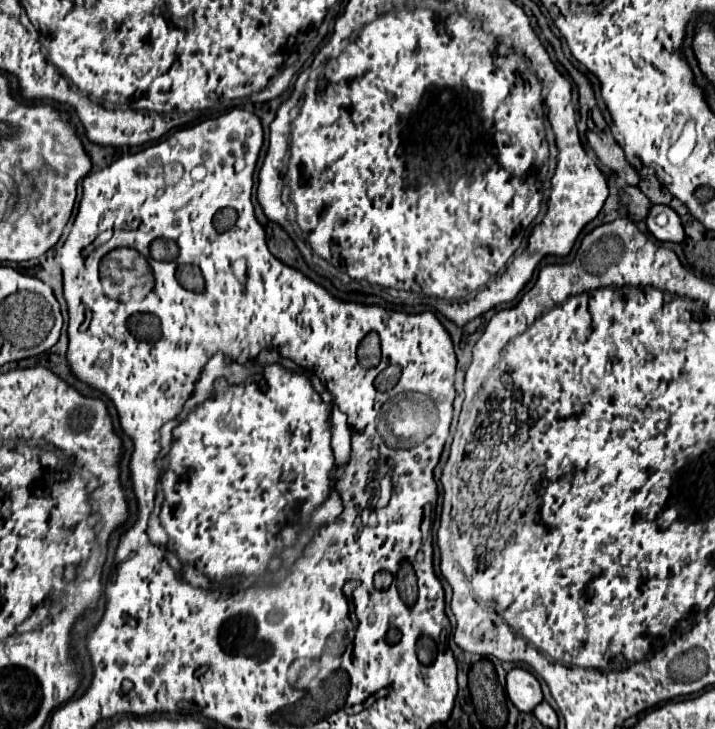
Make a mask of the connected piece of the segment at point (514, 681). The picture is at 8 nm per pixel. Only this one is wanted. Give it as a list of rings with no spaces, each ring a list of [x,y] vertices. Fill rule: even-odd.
[[[523,668],[509,670],[505,692],[507,692],[509,700],[521,712],[533,712],[533,708],[543,700],[541,686],[539,686],[537,678]]]

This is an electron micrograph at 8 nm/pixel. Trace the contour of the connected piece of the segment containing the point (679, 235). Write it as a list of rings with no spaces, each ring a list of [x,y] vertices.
[[[655,204],[649,208],[647,228],[661,242],[681,242],[685,238],[677,212],[663,204]]]

